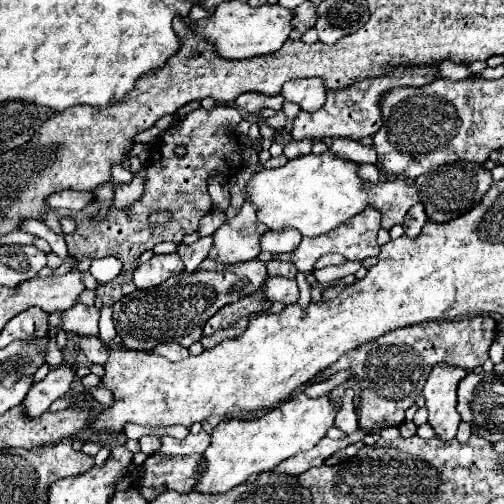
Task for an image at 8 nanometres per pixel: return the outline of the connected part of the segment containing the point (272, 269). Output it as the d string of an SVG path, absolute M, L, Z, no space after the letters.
M276 259L268 261L266 267L268 267L268 275L282 275L282 277L288 277L288 279L296 279L296 273L298 273L298 269L292 263L276 261Z

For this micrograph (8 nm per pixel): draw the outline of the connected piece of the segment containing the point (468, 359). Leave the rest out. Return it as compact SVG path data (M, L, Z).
M476 315L458 321L428 321L418 325L400 327L390 331L372 343L344 353L332 367L314 377L308 385L326 381L338 371L348 371L358 383L360 403L356 407L358 427L368 431L368 435L378 435L384 427L404 423L404 413L422 395L424 383L434 369L434 365L446 361L462 369L474 369L484 365L488 359L490 343L496 337L496 321L490 315Z

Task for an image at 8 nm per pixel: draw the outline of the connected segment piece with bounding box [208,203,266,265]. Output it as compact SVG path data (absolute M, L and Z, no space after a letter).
M244 203L236 217L228 219L214 231L214 243L208 259L222 265L250 261L260 253L260 235L264 231L266 229L260 229L260 225L256 225L256 209Z

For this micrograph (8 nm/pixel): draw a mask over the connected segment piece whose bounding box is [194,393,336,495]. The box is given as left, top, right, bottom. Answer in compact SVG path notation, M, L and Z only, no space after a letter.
M296 393L262 417L250 421L230 419L218 423L218 427L212 431L212 443L198 463L194 491L206 495L226 493L228 489L244 483L252 473L270 471L280 461L290 459L302 451L310 451L334 425L334 417L336 411L332 409L328 395L310 399L304 393Z

